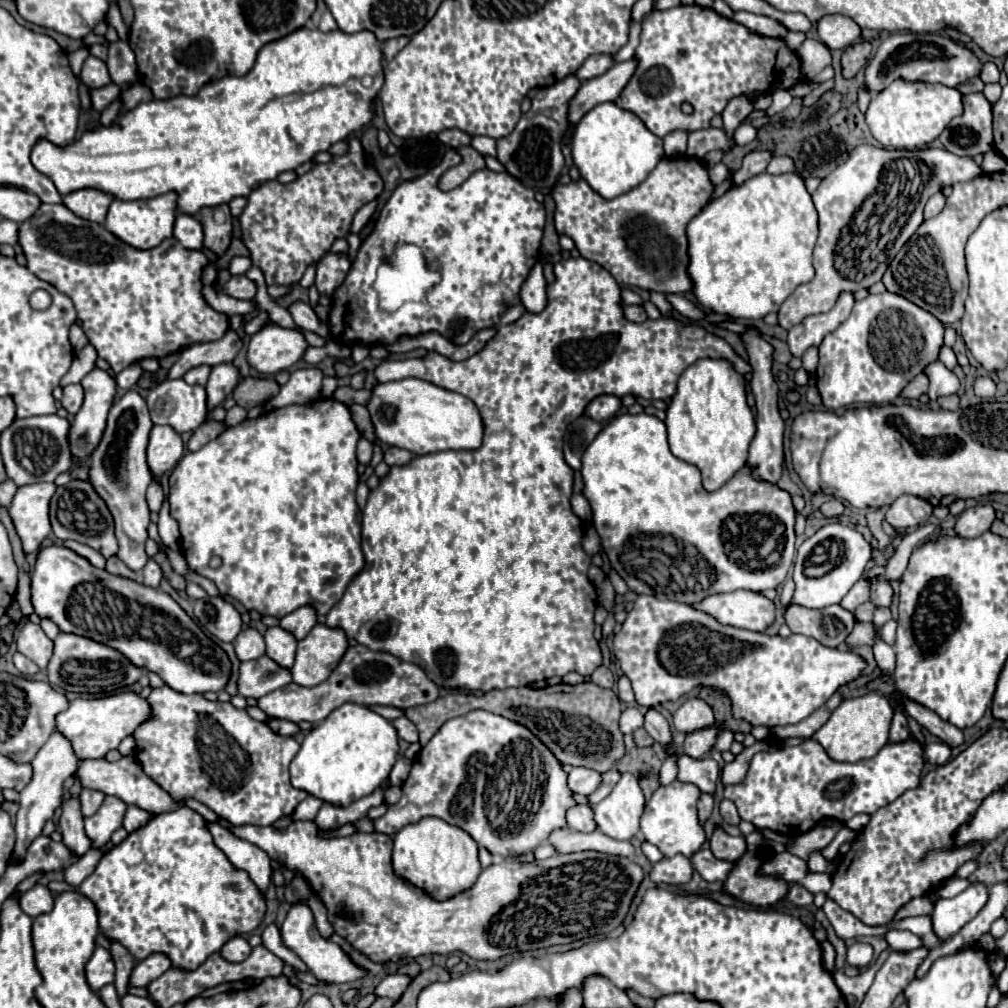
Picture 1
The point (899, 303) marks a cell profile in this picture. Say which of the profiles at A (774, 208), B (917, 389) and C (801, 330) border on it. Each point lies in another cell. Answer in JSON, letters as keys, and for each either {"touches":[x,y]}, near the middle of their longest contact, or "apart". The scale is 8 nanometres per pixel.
{"A":"apart","B":{"touches":[908,381]},"C":{"touches":[837,326]}}

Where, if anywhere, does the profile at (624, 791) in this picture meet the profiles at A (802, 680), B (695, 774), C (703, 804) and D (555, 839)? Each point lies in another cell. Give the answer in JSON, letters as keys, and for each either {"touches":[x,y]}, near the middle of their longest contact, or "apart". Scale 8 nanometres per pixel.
{"A":"apart","B":"apart","C":"apart","D":{"touches":[605,834]}}

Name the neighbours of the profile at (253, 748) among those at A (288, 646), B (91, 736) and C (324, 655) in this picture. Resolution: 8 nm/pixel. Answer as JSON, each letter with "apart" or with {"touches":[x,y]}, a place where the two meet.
{"A":"apart","B":{"touches":[147,720]},"C":"apart"}

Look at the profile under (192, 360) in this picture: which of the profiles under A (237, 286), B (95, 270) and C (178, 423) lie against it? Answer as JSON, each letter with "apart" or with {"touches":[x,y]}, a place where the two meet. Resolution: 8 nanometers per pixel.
{"A":"apart","B":{"touches":[207,342]},"C":{"touches":[175,378]}}

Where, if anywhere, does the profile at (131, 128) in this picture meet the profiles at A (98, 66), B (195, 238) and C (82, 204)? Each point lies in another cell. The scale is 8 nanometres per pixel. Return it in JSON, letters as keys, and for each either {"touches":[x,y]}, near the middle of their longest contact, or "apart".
{"A":"apart","B":{"touches":[188,213]},"C":{"touches":[90,188]}}

